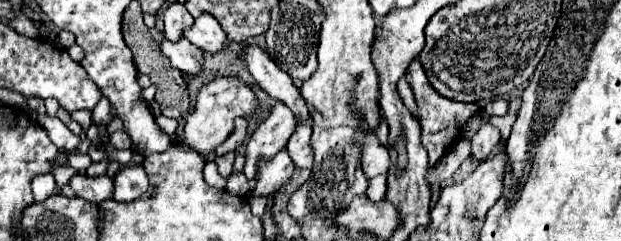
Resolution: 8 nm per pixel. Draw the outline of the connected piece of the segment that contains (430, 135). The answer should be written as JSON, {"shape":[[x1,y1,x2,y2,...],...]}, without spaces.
{"shape":[[414,58,410,68,406,68,406,74,404,74,406,82,410,84,410,88,414,90,414,96,416,96,416,102,418,102,418,114,420,114,420,126,422,126,422,146,426,148,428,152,428,158,430,158,430,166,434,166,444,154,448,148,452,148,462,136,462,126,466,124,466,120,470,116,474,116,478,112,478,106,476,104,464,104,464,102,454,102,454,100,448,100,444,96,440,96,438,92,434,92,434,88,430,86,422,66,420,66,420,60]]}

